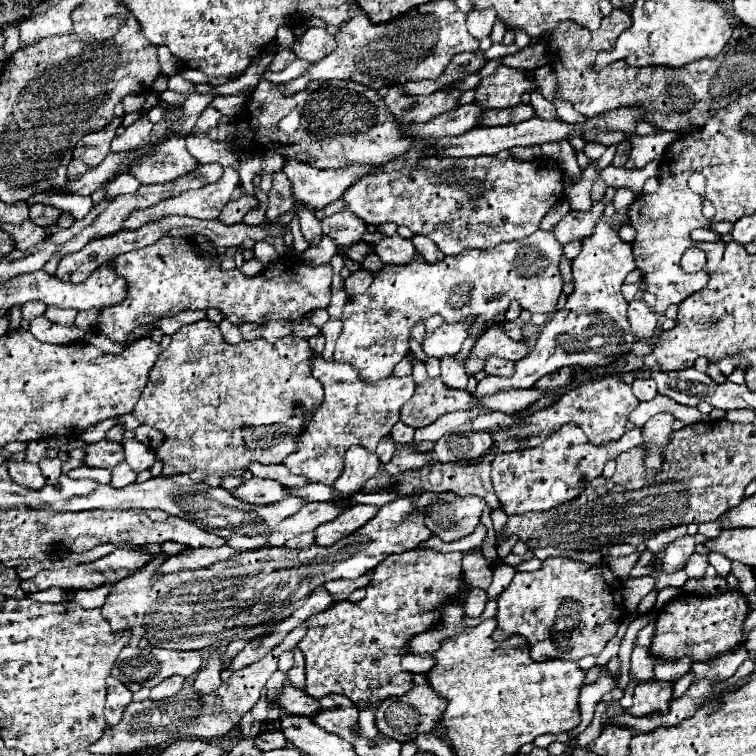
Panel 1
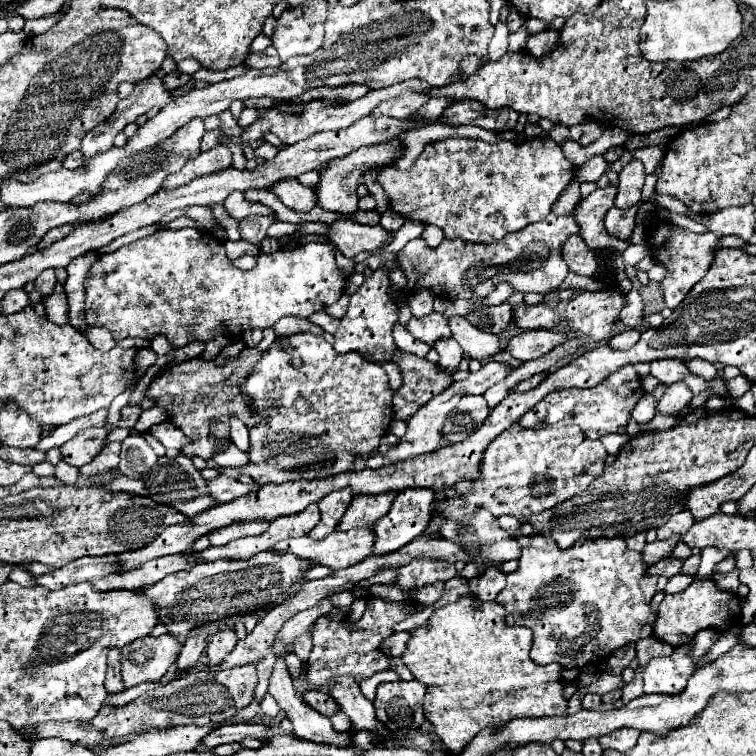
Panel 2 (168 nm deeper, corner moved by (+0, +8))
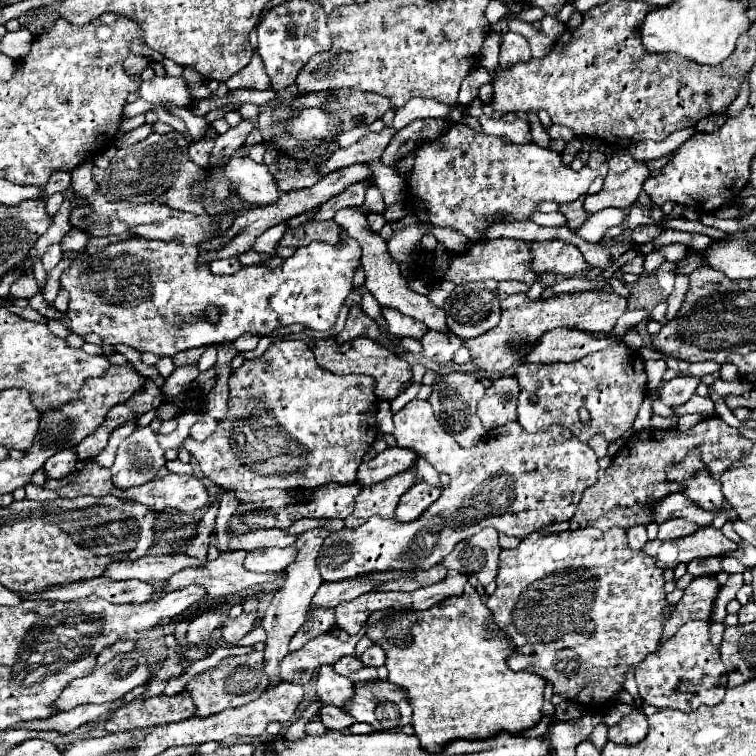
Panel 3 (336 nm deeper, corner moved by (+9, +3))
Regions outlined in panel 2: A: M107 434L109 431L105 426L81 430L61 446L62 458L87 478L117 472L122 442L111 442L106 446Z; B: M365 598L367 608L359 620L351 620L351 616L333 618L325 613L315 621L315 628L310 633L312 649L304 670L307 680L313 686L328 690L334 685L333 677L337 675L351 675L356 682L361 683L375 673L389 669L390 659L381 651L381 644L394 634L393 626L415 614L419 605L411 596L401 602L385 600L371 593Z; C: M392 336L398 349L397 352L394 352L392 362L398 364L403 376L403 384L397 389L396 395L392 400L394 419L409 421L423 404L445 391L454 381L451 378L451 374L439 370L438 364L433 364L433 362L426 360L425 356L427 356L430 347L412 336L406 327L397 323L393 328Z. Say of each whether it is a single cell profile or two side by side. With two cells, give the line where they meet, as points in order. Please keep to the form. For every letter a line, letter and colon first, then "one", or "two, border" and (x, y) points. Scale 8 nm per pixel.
A: two, border (105, 446), (87, 463), (77, 468)
B: one
C: two, border (398, 351), (402, 350), (425, 358)

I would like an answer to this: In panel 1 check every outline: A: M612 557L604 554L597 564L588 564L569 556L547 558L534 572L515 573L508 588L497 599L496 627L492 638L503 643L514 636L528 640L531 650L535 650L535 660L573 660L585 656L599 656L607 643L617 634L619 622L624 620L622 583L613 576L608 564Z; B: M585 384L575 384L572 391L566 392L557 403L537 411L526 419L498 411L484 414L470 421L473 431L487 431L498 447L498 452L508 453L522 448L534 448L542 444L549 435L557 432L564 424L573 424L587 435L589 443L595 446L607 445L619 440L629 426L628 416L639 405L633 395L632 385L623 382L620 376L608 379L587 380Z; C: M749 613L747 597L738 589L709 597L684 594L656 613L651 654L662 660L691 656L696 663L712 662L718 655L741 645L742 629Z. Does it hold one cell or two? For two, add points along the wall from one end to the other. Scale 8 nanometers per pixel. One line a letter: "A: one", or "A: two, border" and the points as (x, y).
A: one
B: one
C: one

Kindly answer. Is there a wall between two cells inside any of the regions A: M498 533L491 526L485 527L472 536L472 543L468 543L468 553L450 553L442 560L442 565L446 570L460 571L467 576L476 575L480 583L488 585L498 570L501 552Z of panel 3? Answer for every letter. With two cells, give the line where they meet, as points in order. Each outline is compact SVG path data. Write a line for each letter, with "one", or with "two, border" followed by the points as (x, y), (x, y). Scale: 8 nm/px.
A: one

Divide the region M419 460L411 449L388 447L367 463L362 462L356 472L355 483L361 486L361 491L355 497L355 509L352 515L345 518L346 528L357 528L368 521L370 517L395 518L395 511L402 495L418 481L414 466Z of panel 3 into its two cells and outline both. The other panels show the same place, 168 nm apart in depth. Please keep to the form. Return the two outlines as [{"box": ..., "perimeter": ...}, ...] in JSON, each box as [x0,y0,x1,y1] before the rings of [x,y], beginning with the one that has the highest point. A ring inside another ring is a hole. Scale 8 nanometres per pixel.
[{"box":[355,447,419,488],"perimeter":[[[388,447],[371,461],[361,463],[356,472],[355,483],[361,488],[380,484],[408,469],[414,469],[418,460],[419,456],[411,449]]]},{"box":[345,469,418,528],"perimeter":[[[408,469],[399,475],[361,488],[355,497],[355,509],[352,515],[345,518],[346,528],[357,528],[370,517],[395,518],[395,511],[402,495],[418,481],[414,469]]]}]

